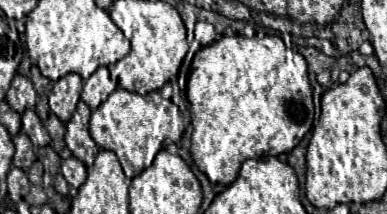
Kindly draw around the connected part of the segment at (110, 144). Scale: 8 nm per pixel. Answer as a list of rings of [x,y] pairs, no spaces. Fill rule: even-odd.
[[[116,88],[106,102],[92,110],[90,118],[90,134],[94,142],[118,156],[128,178],[134,178],[150,167],[158,150],[176,144],[185,128],[185,117],[180,108],[172,100],[164,100],[160,92],[142,96],[124,88]]]

